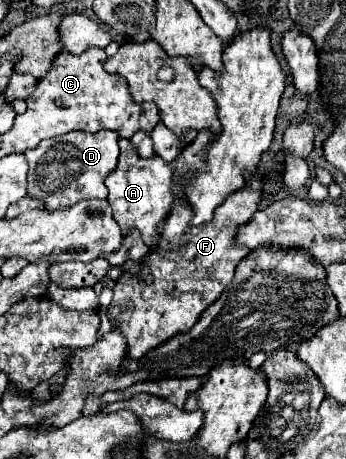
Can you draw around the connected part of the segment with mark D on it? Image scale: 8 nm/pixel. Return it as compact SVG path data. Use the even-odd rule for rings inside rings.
M112 130L96 134L70 132L66 138L42 140L36 148L24 152L28 160L28 196L44 202L46 210L70 208L86 198L106 198L106 176L118 162L118 136Z

